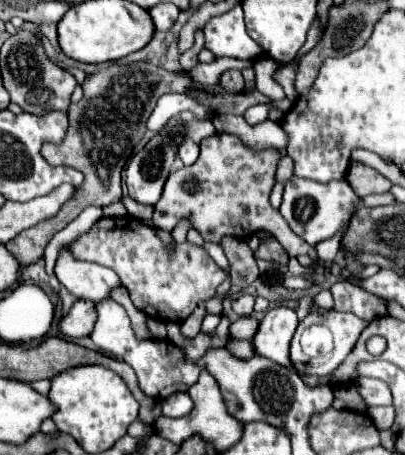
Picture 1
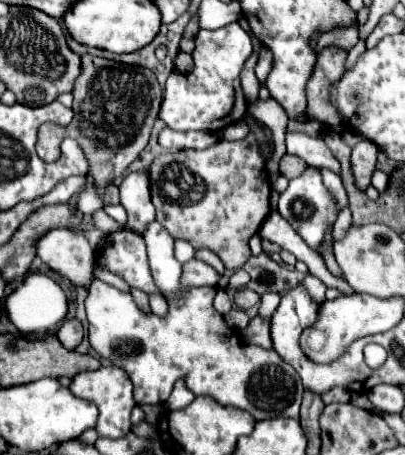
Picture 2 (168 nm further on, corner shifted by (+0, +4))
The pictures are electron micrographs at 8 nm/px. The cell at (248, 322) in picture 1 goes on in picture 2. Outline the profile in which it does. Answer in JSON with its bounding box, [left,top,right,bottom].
[257,292,281,318]

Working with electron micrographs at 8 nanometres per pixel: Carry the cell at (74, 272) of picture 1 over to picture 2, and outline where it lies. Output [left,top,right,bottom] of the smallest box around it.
[37,230,95,288]

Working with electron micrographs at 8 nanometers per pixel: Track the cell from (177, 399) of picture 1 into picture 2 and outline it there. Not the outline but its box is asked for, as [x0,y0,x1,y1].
[167,380,195,410]

